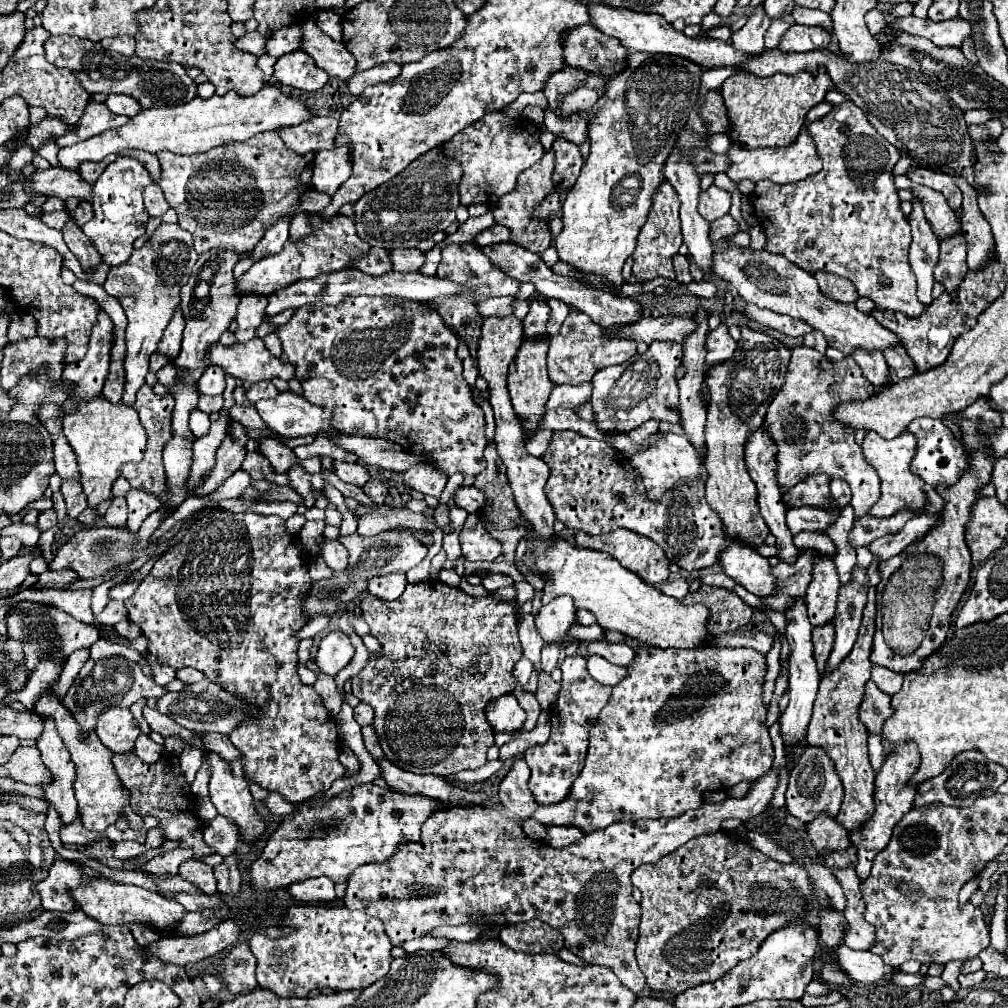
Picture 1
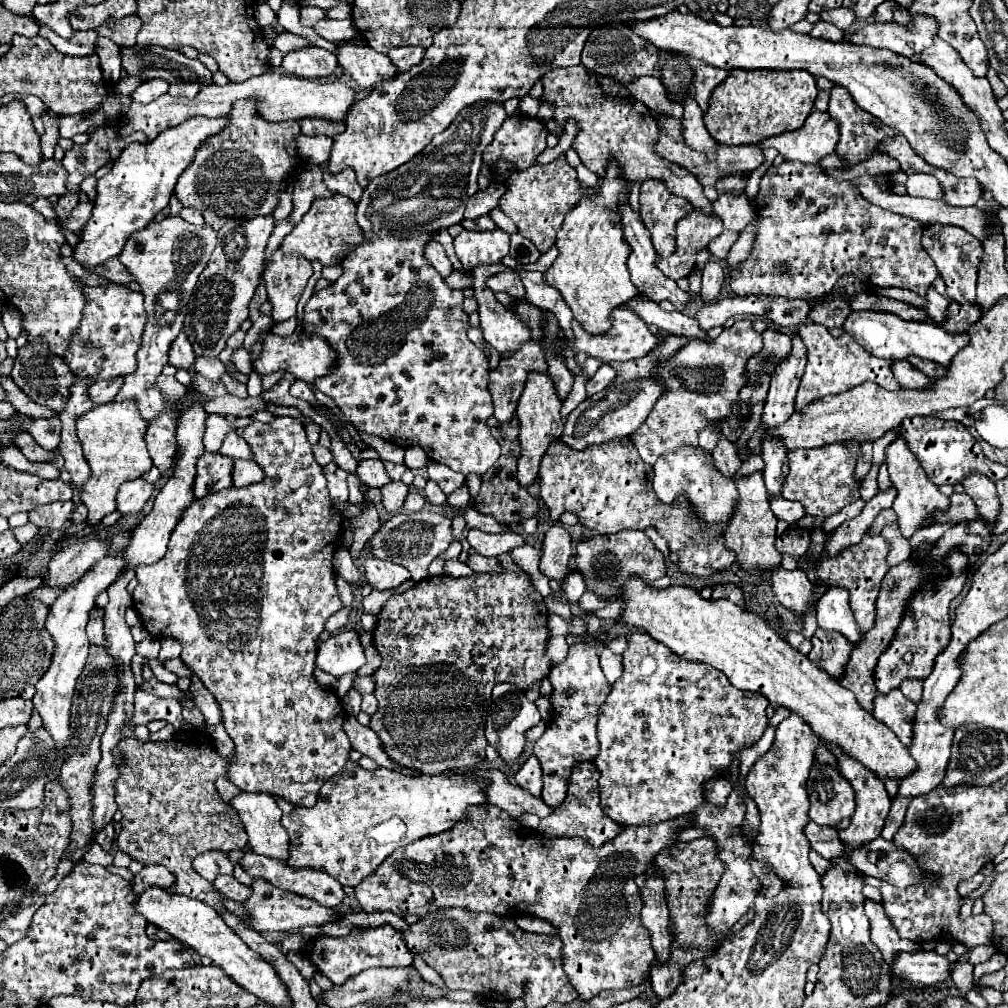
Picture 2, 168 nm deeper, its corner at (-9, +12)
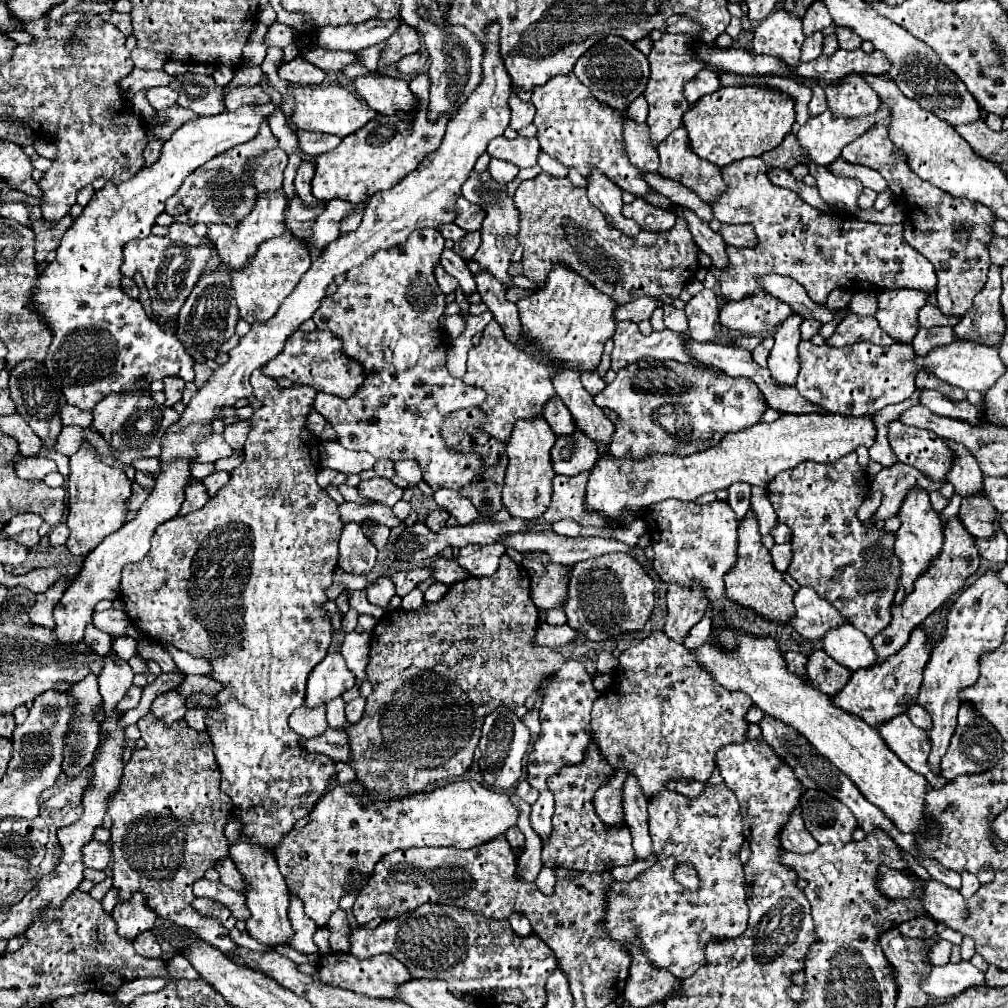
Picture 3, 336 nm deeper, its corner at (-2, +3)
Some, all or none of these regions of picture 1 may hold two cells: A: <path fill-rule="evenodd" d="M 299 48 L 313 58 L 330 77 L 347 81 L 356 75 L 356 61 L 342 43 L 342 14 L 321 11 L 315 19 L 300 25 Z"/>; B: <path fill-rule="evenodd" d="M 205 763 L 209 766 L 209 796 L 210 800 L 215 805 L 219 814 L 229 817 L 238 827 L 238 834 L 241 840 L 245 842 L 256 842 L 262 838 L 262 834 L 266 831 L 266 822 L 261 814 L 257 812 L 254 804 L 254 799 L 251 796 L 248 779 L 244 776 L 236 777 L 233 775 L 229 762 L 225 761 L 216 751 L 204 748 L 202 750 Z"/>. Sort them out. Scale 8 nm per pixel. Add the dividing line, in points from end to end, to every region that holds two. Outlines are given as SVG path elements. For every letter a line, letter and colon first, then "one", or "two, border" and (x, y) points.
A: two, border (314, 19), (316, 25), (328, 36), (341, 42)
B: one

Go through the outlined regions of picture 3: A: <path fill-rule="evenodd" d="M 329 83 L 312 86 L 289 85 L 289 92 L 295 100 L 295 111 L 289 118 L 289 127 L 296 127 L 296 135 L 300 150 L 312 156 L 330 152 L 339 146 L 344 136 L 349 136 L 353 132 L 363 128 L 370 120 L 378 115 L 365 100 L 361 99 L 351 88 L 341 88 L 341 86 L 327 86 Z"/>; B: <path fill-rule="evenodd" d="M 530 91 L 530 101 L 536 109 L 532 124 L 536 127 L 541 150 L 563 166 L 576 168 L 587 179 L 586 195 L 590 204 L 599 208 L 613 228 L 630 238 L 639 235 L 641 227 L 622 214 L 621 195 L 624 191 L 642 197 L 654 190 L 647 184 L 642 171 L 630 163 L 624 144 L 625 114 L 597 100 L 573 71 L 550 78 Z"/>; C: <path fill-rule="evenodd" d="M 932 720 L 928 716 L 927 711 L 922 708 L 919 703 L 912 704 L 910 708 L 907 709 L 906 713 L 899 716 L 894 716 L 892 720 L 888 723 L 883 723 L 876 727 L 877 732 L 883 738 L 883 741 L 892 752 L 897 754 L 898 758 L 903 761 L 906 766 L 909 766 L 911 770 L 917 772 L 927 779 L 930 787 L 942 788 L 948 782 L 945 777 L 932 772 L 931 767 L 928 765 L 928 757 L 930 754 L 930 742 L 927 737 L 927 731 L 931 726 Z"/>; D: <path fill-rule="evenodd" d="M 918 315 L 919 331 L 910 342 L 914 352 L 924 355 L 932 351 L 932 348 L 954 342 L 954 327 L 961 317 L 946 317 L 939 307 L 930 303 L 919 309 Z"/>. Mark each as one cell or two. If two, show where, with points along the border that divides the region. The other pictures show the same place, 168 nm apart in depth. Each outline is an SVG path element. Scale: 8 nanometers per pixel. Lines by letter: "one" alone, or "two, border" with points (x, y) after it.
A: two, border (298, 130), (322, 131), (326, 134), (337, 135), (341, 139)
B: two, border (587, 179), (592, 171), (599, 170), (624, 190)
C: two, border (906, 712), (906, 715), (914, 723), (925, 730)
D: two, border (920, 327), (935, 325), (950, 325), (953, 327)

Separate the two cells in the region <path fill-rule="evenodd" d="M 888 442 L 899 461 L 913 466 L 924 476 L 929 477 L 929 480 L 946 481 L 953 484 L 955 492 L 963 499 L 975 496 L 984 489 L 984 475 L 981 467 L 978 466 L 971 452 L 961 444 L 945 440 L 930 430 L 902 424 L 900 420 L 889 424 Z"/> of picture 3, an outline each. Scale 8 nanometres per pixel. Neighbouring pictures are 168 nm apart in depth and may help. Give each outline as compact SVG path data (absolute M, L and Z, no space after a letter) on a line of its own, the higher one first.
M895 420L888 426L888 442L899 461L913 466L929 480L946 481L956 457L948 440Z
M948 441L948 444L956 457L946 482L953 484L955 492L963 499L975 496L984 489L984 475L981 467L965 446L953 441Z

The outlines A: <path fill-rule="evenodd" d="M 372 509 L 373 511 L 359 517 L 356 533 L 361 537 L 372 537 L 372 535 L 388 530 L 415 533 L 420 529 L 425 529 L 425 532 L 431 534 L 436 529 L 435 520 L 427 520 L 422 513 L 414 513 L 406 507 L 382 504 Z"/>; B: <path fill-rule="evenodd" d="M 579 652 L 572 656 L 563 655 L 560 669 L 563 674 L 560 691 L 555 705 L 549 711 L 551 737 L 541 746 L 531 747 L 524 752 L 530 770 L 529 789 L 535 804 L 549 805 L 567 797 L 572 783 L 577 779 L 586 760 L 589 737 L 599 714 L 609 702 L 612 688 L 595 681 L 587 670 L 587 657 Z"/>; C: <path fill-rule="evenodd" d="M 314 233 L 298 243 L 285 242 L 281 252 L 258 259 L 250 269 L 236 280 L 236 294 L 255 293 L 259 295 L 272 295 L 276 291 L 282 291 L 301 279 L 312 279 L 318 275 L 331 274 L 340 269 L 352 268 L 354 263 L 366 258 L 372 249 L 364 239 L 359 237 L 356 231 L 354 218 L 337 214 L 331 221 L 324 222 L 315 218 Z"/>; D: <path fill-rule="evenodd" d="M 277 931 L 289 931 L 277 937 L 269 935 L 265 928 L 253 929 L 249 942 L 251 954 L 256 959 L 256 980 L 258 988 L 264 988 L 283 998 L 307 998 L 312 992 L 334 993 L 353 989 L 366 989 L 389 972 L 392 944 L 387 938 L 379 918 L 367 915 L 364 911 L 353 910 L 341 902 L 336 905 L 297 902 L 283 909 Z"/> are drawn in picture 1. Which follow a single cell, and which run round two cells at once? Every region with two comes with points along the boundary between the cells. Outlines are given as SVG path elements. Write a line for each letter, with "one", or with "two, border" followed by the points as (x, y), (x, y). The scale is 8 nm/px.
A: one
B: one
C: one
D: one

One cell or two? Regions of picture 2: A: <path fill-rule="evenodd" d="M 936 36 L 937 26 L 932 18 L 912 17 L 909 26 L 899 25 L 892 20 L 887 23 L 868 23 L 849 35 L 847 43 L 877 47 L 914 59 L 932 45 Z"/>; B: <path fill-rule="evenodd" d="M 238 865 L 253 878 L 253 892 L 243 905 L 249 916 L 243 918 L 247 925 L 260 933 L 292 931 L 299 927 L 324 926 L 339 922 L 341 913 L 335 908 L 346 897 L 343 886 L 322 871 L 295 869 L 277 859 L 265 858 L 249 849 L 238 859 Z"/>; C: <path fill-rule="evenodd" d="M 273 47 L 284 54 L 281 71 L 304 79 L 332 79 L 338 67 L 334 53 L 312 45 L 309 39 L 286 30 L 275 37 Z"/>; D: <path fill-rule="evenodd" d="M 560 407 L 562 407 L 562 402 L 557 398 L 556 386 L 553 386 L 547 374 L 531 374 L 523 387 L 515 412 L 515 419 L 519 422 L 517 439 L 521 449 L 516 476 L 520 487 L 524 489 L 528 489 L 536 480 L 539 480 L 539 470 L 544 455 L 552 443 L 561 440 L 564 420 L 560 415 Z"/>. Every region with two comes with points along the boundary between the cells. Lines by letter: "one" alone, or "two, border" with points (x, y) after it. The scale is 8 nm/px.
A: one
B: two, border (253, 879), (261, 877), (283, 890), (302, 894), (321, 904), (334, 908)
C: two, border (312, 46), (308, 45), (284, 54)
D: one

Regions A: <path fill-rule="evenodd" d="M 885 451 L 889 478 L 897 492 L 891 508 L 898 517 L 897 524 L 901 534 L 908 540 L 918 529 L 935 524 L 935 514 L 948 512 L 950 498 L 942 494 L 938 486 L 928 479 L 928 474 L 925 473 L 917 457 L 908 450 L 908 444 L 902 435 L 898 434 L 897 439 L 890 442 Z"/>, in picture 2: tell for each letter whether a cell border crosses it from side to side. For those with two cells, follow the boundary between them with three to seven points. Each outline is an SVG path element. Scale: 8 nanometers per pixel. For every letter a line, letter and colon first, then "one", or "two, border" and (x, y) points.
A: one

